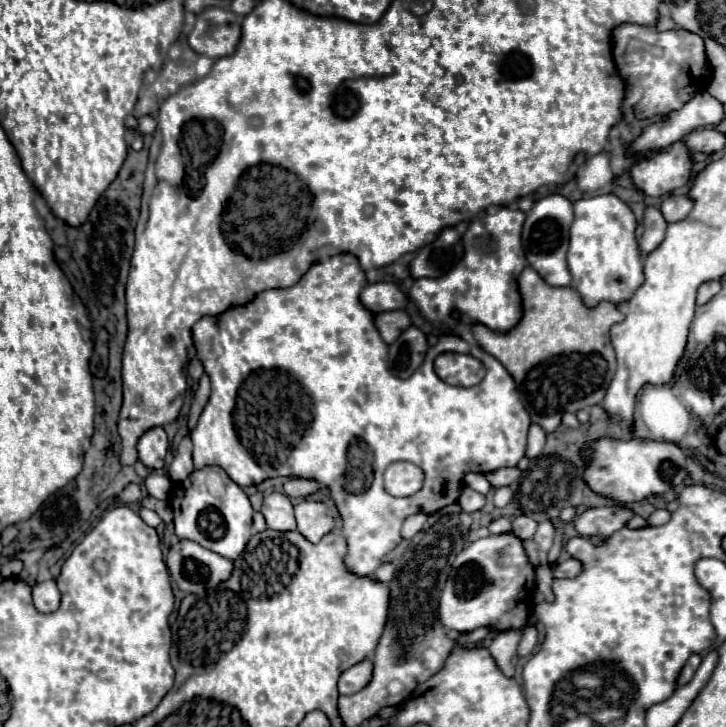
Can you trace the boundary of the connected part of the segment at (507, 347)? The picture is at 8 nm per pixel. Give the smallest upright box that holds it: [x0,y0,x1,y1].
[471,267,625,433]

